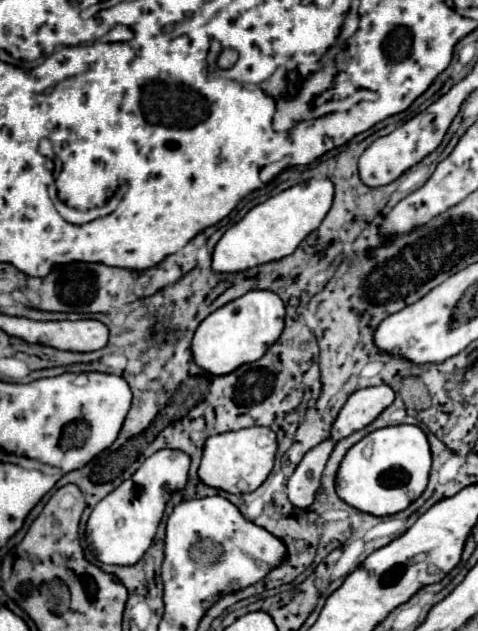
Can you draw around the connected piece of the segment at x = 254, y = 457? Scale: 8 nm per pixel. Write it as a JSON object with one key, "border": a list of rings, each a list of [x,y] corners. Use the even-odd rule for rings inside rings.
{"border":[[[266,426],[242,428],[236,432],[224,432],[210,436],[204,444],[204,456],[198,468],[198,476],[204,484],[230,492],[244,494],[254,492],[270,474],[276,456],[276,434]]]}

